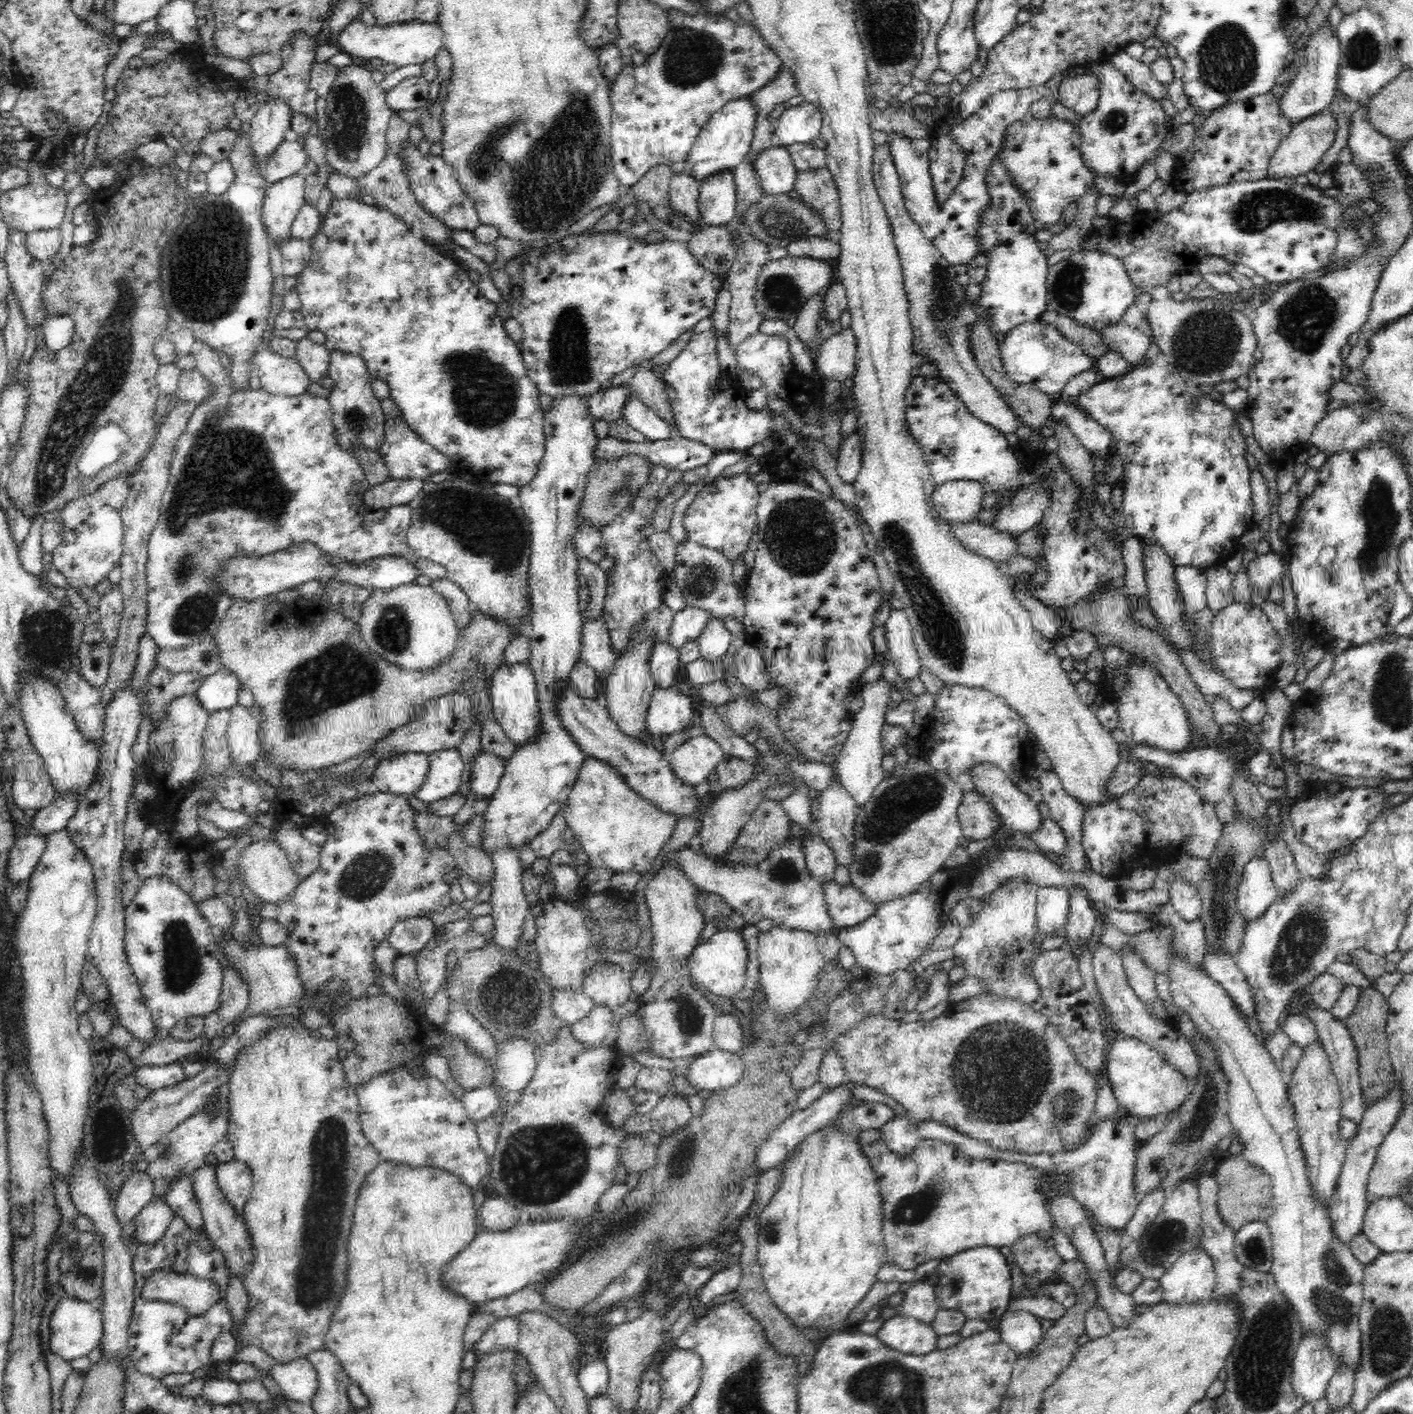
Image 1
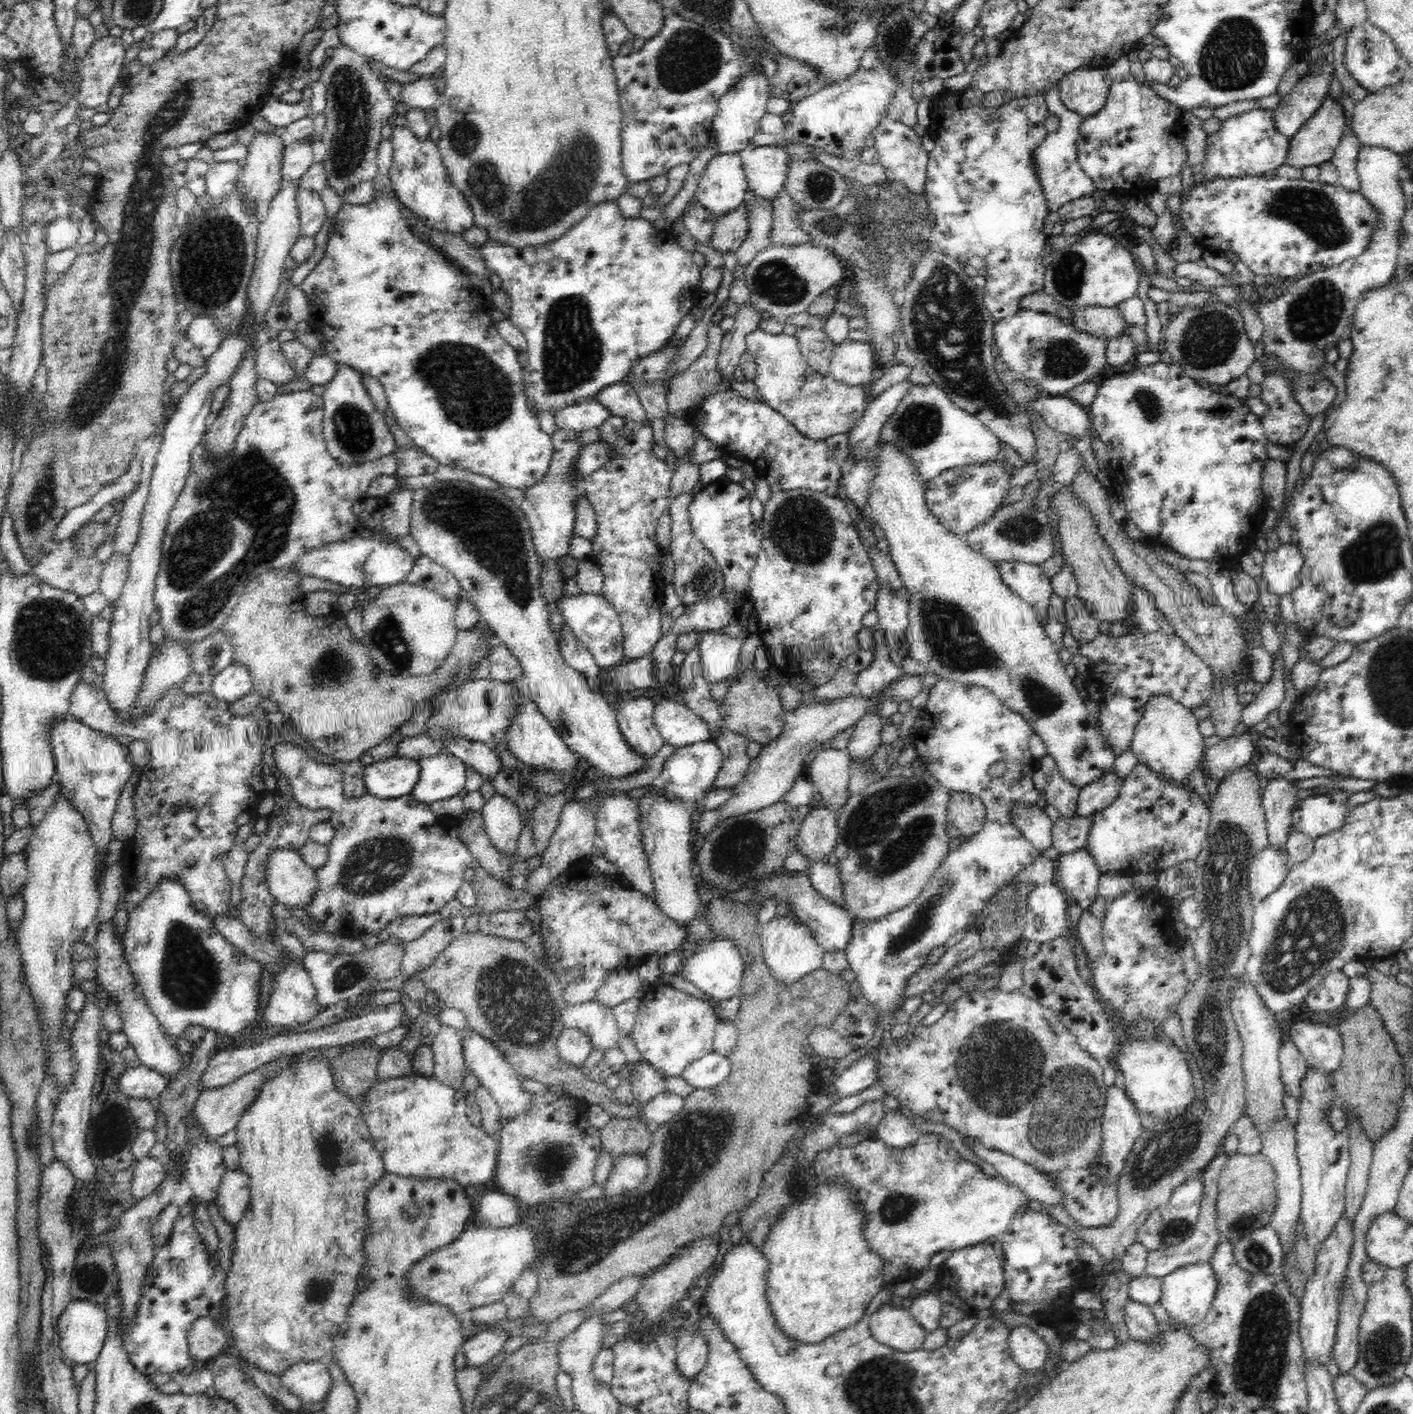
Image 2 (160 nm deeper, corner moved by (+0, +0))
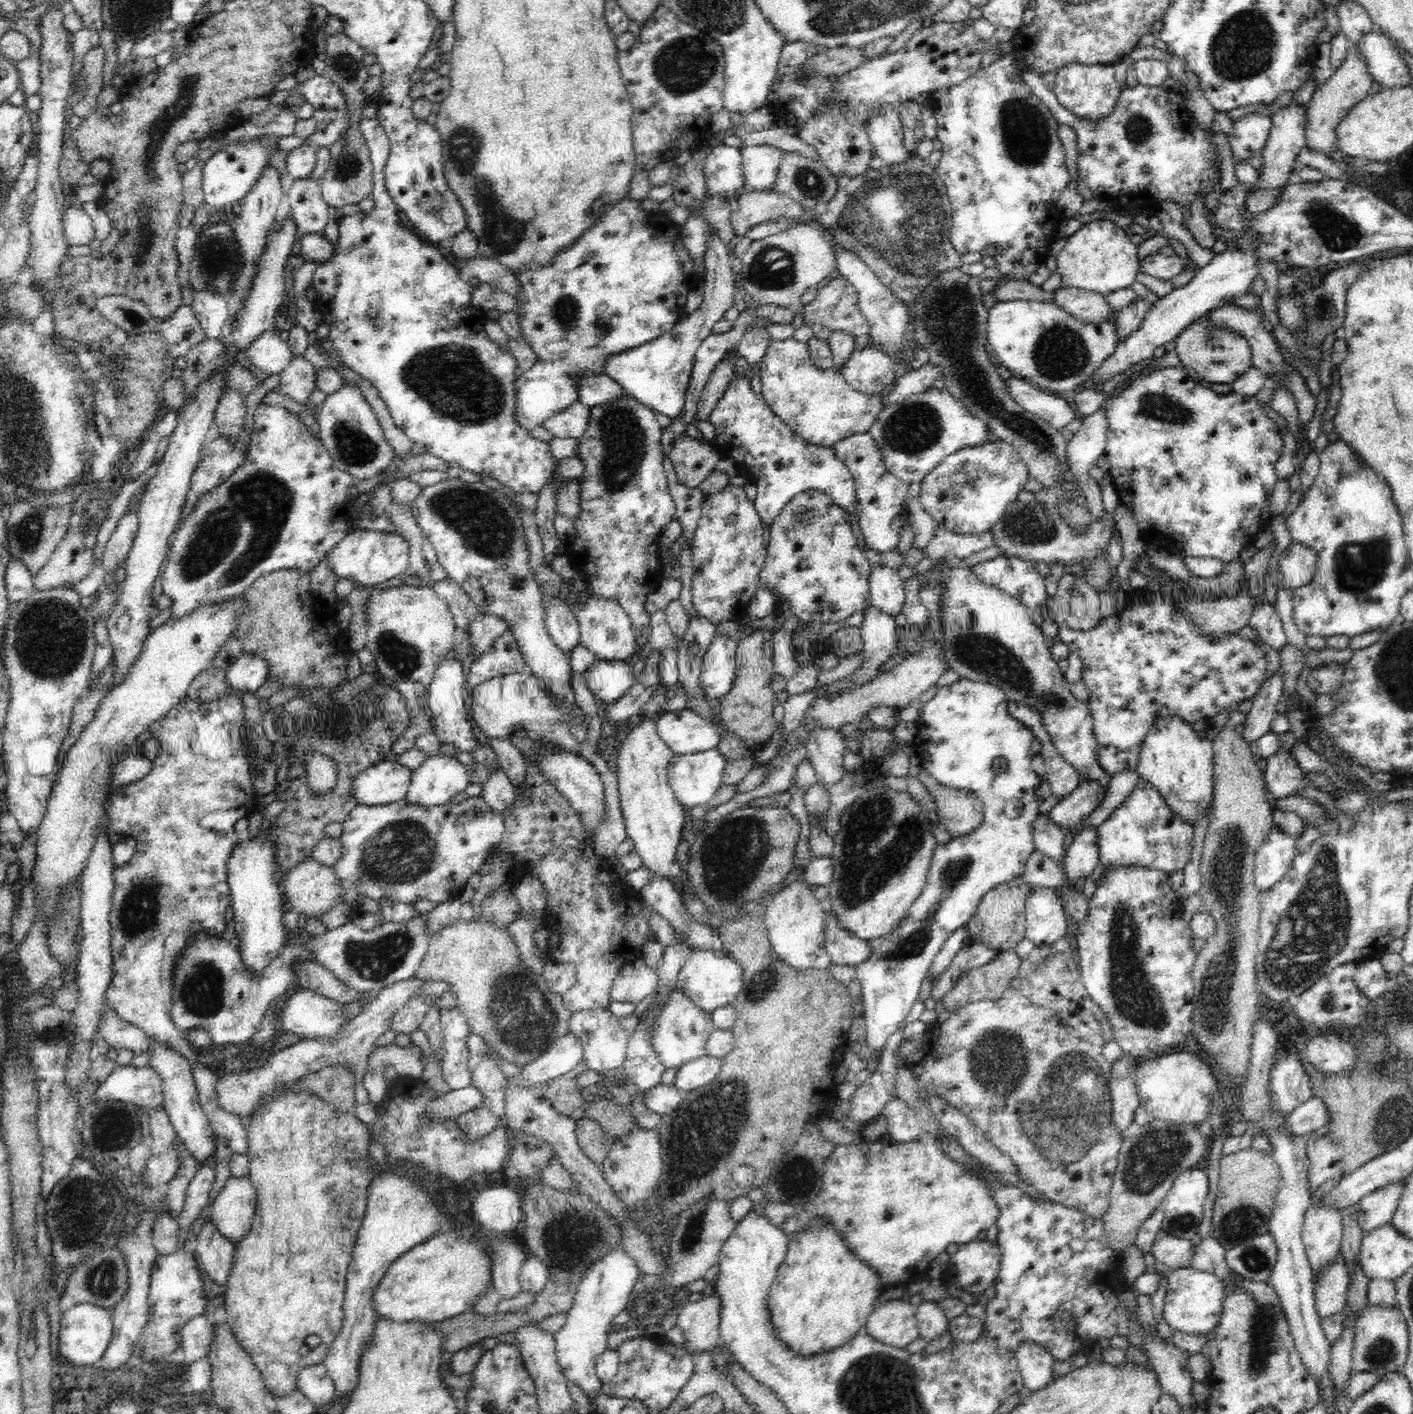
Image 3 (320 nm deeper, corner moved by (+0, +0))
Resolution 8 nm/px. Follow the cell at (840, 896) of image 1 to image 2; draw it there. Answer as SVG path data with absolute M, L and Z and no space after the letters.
M824 861L815 862L809 867L808 877L822 897L843 908L842 883L835 866Z

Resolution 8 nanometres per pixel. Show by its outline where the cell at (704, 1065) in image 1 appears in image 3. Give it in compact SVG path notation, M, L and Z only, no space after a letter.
M707 1054L684 1064L677 1070L675 1087L685 1095L710 1084L718 1078L722 1064L723 1059L714 1058Z

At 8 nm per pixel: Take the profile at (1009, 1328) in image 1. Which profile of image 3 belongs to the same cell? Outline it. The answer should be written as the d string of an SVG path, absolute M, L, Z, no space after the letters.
M1027 1341L1020 1344L1014 1353L1023 1378L1025 1393L1040 1390L1052 1382L1054 1357L1042 1345Z

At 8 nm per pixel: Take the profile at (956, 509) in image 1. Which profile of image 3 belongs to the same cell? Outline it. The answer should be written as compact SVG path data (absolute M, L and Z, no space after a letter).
M986 442L945 456L921 480L919 500L938 527L956 534L980 534L1002 518L1006 507L1024 490L1028 477L1028 468L1010 444Z

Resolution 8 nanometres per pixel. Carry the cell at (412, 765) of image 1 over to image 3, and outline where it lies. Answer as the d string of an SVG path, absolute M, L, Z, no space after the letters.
M380 761L370 766L352 783L352 796L357 804L390 804L407 795L412 770L398 761Z

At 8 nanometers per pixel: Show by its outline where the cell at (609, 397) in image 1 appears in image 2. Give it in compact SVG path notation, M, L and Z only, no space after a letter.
M595 397L585 400L580 404L565 406L554 412L556 428L560 430L573 430L582 432L597 428L611 414L609 410L600 404Z

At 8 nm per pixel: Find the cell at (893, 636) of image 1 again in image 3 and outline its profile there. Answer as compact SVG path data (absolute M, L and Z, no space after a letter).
M880 564L871 565L869 574L871 606L896 618L903 612L905 602L903 581L894 568Z

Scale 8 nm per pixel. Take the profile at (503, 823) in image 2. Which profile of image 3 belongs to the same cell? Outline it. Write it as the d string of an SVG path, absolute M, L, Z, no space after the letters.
M499 768L489 771L480 796L494 813L498 813L500 818L504 818L505 812L515 801L514 785L504 769Z

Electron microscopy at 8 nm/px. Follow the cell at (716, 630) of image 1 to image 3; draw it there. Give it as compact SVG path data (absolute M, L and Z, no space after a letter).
M717 635L703 659L703 668L699 676L699 686L703 696L722 699L732 688L738 666L736 652L738 642L727 636Z

